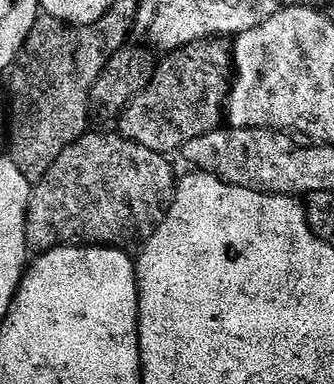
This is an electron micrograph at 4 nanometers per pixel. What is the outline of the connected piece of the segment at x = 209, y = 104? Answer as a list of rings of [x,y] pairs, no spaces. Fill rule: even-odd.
[[[217,37],[170,50],[165,56],[153,80],[121,112],[119,133],[152,151],[180,152],[186,143],[222,126],[235,68],[230,44],[220,43]]]

